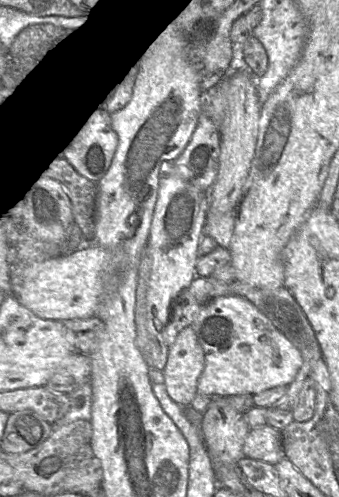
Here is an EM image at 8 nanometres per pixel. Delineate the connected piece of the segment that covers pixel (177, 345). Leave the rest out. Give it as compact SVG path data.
M187 327L170 346L162 372L169 396L181 406L189 406L196 395L203 369L203 349L193 328Z

